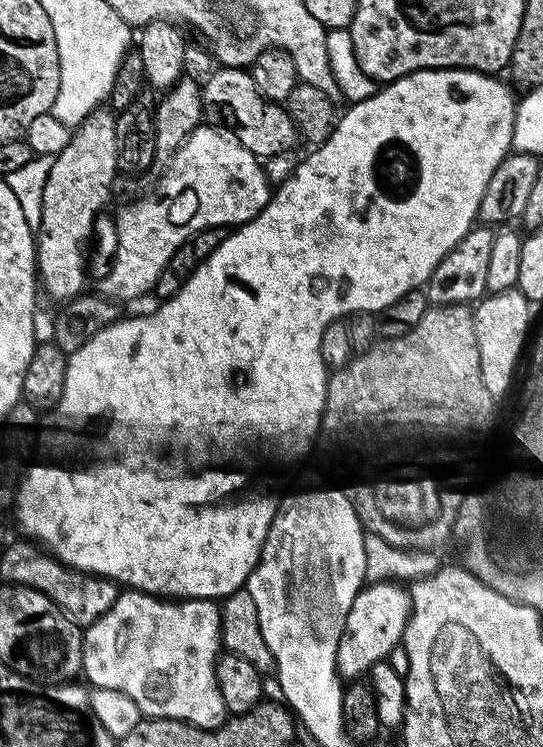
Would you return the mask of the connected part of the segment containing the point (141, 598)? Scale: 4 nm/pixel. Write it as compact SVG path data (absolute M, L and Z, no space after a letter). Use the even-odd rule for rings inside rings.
M124 590L117 595L114 606L87 625L83 633L82 676L93 689L118 690L134 698L144 718L182 720L205 730L215 730L225 723L229 710L216 681L216 662L222 652L222 608L215 599L180 598L173 602L147 592Z

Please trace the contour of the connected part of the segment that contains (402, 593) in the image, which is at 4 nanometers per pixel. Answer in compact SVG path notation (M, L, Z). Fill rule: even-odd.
M376 580L360 589L348 612L343 634L337 648L336 663L342 666L350 680L367 673L371 666L385 661L402 641L403 632L412 609L411 593L392 580Z

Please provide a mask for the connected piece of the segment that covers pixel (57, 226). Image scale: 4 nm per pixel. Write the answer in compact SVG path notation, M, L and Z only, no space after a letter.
M101 106L87 116L80 123L79 128L71 133L69 144L58 154L55 155L53 166L50 168L49 177L46 178L45 190L42 191L42 220L41 228L35 232L36 237L36 271L39 283L59 302L67 302L80 296L85 291L84 283L88 280L88 243L92 240L92 231L96 228L96 219L100 216L100 211L108 204L108 195L112 192L112 183L118 177L118 142L116 141L116 112L108 109L108 106Z

